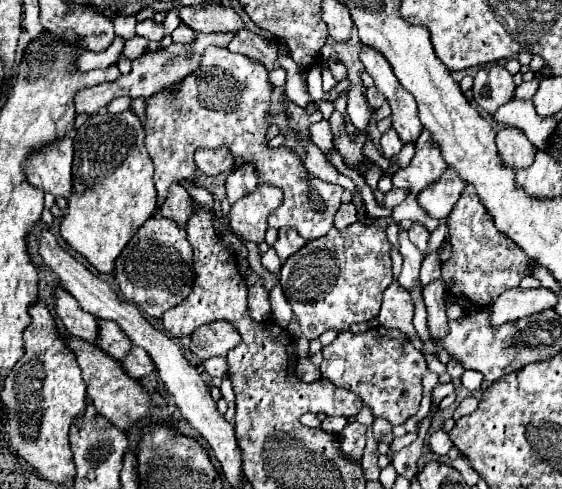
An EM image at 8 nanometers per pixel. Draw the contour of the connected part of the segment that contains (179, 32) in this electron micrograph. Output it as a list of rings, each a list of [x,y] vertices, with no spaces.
[[[184,24],[178,26],[178,28],[172,32],[172,40],[174,40],[176,44],[186,44],[186,42],[192,42],[194,38],[196,38],[196,34],[194,34],[190,28],[184,28]]]

